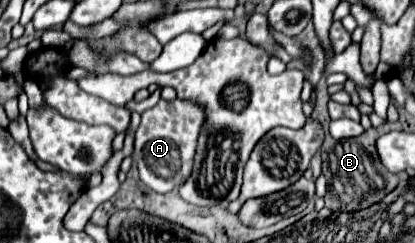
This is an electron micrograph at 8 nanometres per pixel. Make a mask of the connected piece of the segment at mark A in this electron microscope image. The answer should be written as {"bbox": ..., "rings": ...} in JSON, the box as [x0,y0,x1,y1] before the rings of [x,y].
{"bbox":[132,101,204,193],"rings":[[[158,101],[142,113],[142,123],[136,131],[132,159],[138,165],[140,179],[158,193],[176,191],[192,173],[196,141],[204,123],[204,109],[192,101]]]}

